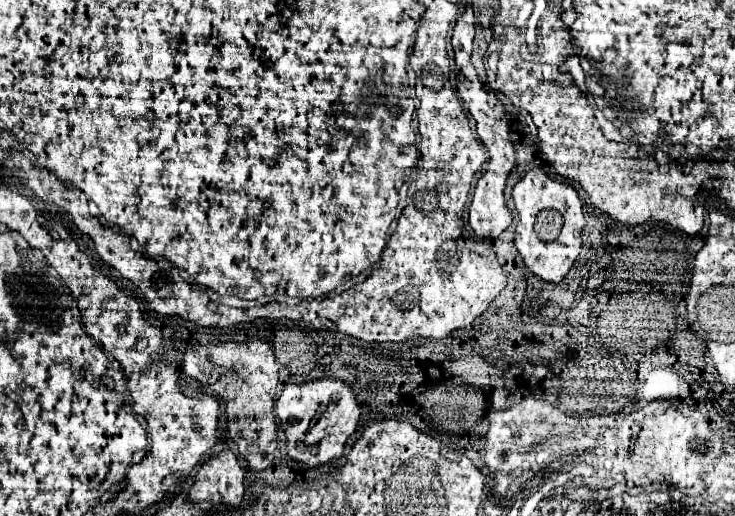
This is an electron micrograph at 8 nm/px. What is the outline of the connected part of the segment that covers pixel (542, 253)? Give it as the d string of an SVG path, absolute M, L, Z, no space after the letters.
M535 166L515 182L513 202L519 214L515 246L527 268L545 282L561 282L581 252L583 204L575 188L561 180L553 180L541 166Z

